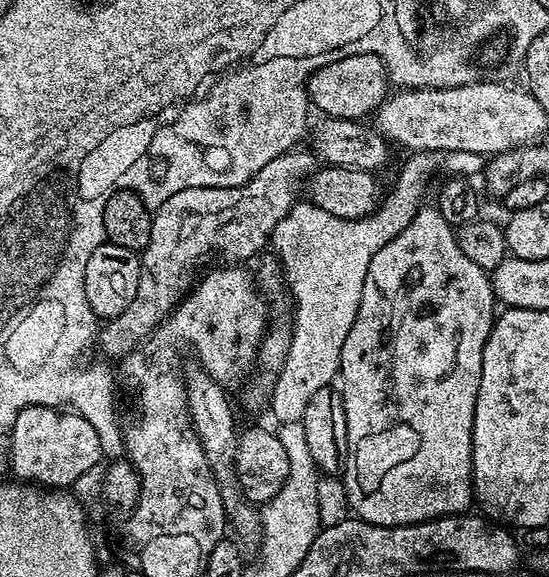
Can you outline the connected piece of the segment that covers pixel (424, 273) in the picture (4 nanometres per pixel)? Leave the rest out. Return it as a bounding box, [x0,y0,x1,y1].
[338,205,497,526]

